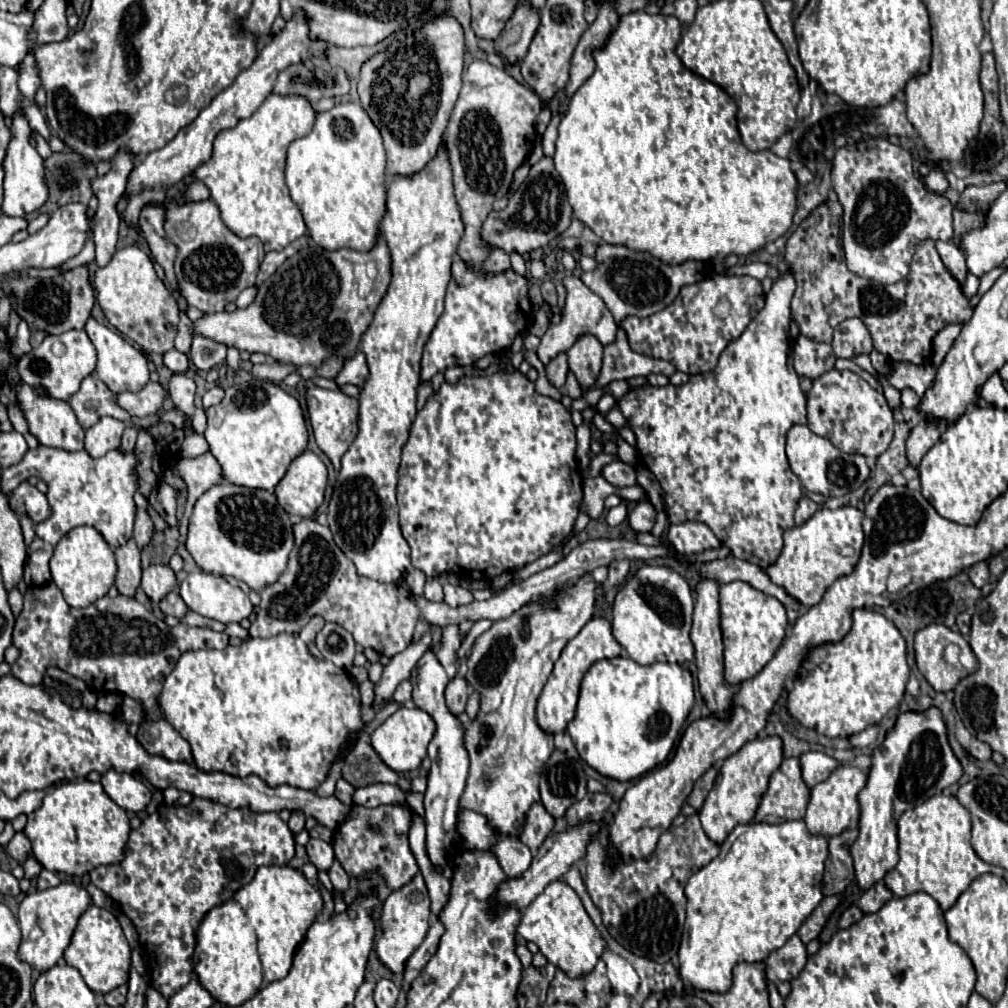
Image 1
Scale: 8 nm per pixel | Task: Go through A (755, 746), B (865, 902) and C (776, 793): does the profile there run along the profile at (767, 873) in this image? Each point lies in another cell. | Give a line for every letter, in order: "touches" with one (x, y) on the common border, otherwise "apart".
A: touches (733, 829)
B: apart
C: touches (777, 823)

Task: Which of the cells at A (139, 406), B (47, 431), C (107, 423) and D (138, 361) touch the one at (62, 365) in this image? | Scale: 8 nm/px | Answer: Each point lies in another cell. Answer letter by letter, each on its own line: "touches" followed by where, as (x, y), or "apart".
A: apart
B: touches (57, 398)
C: apart
D: touches (94, 346)

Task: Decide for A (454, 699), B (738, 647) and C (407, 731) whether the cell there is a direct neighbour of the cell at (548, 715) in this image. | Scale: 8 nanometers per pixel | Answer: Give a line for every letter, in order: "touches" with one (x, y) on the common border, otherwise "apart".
A: apart
B: apart
C: apart

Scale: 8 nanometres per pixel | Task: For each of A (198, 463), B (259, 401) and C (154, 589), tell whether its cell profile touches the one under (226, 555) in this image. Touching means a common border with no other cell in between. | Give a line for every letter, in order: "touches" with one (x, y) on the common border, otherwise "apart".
A: touches (189, 523)
B: touches (249, 487)
C: apart

